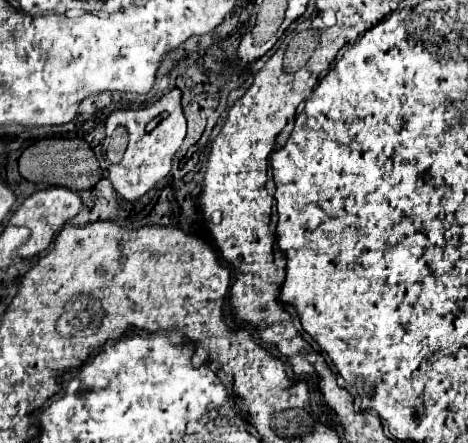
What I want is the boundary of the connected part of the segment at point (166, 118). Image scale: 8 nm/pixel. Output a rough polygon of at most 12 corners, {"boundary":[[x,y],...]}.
{"boundary":[[180,88],[142,110],[108,114],[124,124],[124,158],[108,178],[138,200],[170,172],[186,136]]}

